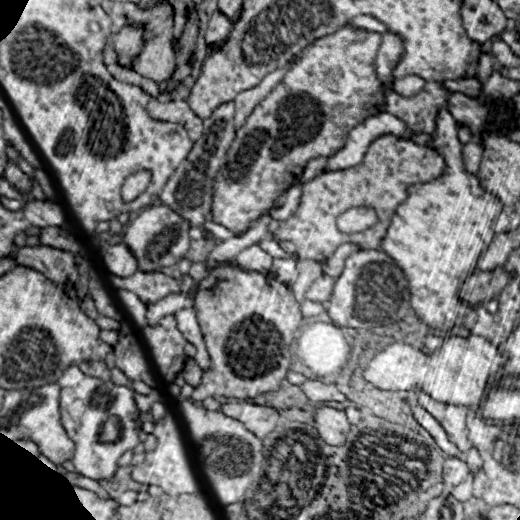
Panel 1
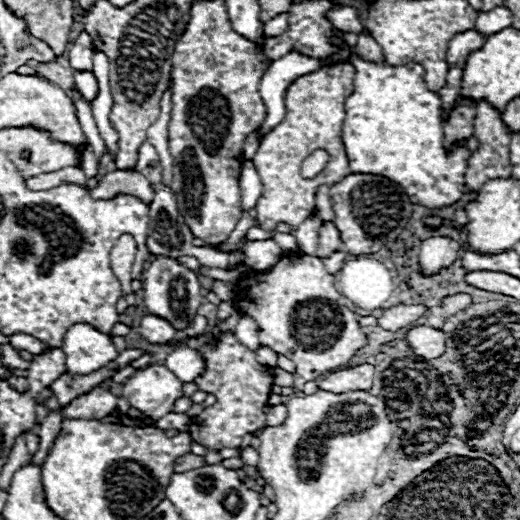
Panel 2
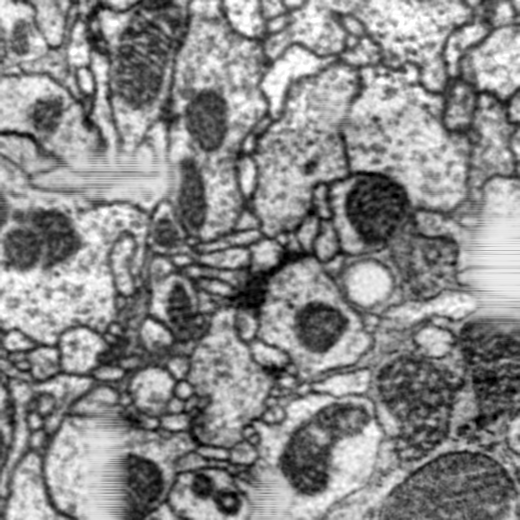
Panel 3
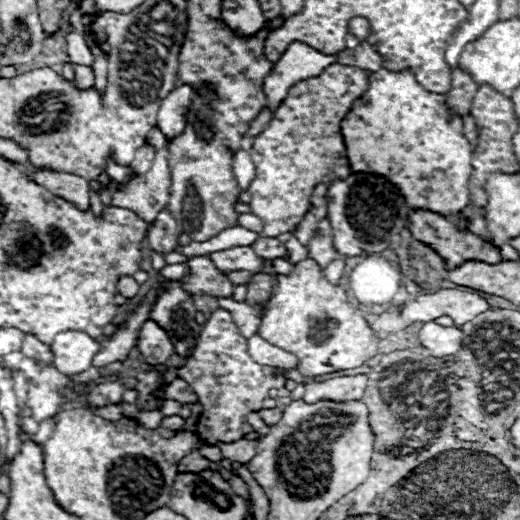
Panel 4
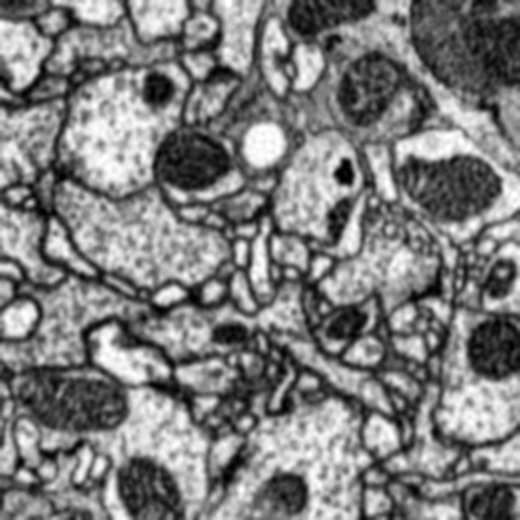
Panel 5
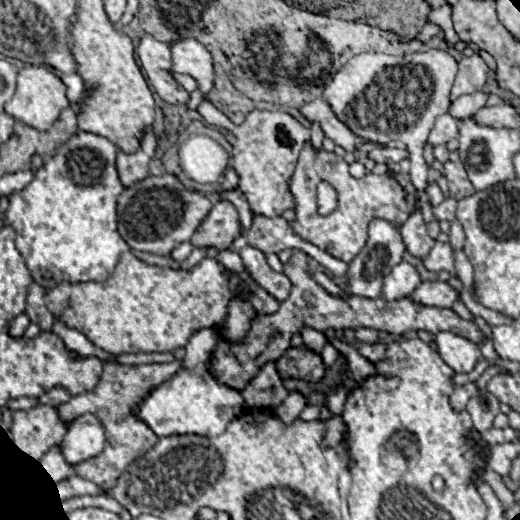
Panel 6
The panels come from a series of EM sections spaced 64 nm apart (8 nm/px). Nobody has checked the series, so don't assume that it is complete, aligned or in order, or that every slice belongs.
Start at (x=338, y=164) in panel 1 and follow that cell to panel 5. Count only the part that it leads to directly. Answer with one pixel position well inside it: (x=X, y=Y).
(x=58, y=247)

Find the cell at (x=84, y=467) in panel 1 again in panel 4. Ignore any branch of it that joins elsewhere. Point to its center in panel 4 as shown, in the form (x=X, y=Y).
(x=187, y=500)

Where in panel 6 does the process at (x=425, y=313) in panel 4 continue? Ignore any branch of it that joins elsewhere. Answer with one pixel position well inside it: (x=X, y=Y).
(x=155, y=55)

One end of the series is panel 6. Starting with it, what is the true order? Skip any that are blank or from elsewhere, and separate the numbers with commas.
6, 5, 4, 3, 2, 1

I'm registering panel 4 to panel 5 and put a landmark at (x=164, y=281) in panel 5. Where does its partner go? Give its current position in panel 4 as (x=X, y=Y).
(x=254, y=162)

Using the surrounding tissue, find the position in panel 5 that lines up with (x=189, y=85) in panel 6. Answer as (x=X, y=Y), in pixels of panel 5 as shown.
(x=290, y=73)

